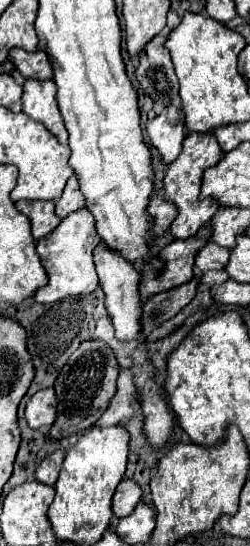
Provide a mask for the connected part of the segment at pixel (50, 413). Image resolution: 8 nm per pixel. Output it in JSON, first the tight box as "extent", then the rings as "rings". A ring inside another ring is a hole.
{"extent":[25,388,57,430],"rings":[[[43,388],[35,392],[25,404],[25,418],[33,430],[47,430],[55,422],[57,400],[53,388]]]}

